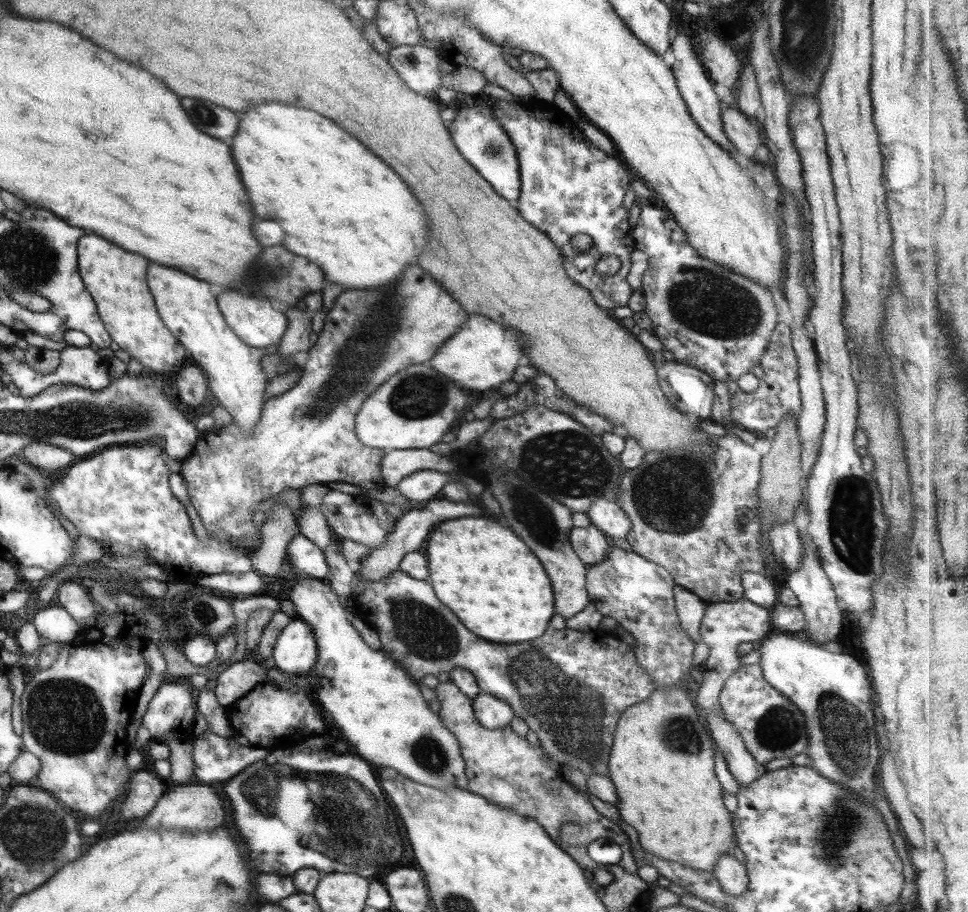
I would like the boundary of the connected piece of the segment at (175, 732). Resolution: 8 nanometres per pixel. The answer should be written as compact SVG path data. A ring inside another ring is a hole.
M186 681L162 682L141 716L141 724L149 731L153 741L181 740L181 736L191 734L196 711L194 693Z

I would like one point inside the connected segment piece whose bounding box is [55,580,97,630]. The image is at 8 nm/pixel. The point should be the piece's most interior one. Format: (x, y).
(73, 596)

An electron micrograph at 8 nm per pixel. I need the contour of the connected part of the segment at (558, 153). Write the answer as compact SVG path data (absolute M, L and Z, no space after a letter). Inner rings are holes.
M533 98L532 101L520 105L496 99L489 108L492 117L509 137L516 152L521 191L514 204L517 212L523 220L543 232L555 248L558 248L565 274L575 284L590 292L597 306L608 311L617 306L627 306L632 289L627 285L625 276L630 265L629 254L635 248L632 227L627 221L627 211L622 208L624 194L629 188L629 176L623 170L623 166L613 156L607 156L591 145L579 131L574 120L552 103L547 104ZM575 234L587 234L591 238L591 246L583 252L574 250L569 240ZM608 254L616 256L619 268L611 276L603 276L595 272L594 266L599 259Z

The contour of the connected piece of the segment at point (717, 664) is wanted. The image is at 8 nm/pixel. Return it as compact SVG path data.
M741 597L739 600L735 602L723 602L723 603L711 603L708 604L705 612L703 614L700 627L699 627L699 634L701 635L701 641L703 644L706 644L708 647L708 656L706 658L705 663L705 670L701 672L701 676L703 680L701 680L699 690L696 696L696 703L697 708L702 712L705 710L707 711L715 711L718 715L722 716L722 710L718 705L718 696L723 688L723 682L731 676L731 673L741 665L739 661L739 656L735 651L735 648L741 642L755 642L760 641L761 639L765 638L767 634L771 630L770 626L770 612L771 610L767 608L761 608L761 606L757 606L753 604L753 602L749 602L746 598Z

